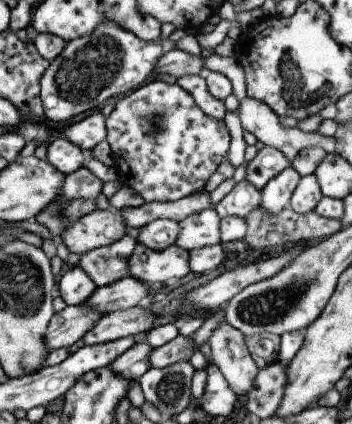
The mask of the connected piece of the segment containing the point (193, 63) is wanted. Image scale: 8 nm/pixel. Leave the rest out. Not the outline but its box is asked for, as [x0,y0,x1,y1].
[152,49,204,79]

